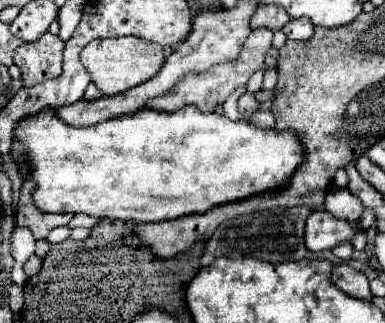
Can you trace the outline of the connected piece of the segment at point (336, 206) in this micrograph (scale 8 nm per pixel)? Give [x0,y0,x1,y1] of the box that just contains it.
[324,188,364,224]

